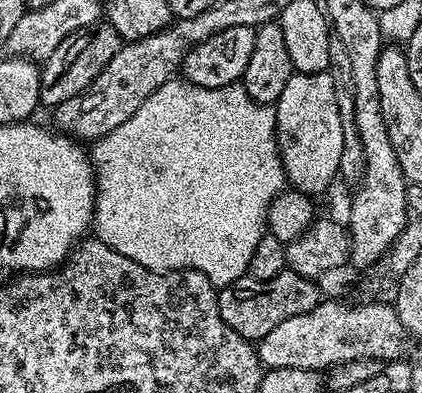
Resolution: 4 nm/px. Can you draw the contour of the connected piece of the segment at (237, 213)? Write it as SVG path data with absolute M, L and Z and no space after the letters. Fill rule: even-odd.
M174 77L166 81L162 89L150 93L150 97L142 101L138 111L128 121L123 121L118 128L95 140L90 147L90 158L96 173L95 238L110 245L110 249L122 253L122 257L130 257L130 261L138 261L138 265L151 271L201 271L218 289L228 287L249 274L254 249L268 226L268 204L286 187L280 145L276 138L276 112L267 103L255 103L240 83L231 83L225 87L203 87L183 77Z

